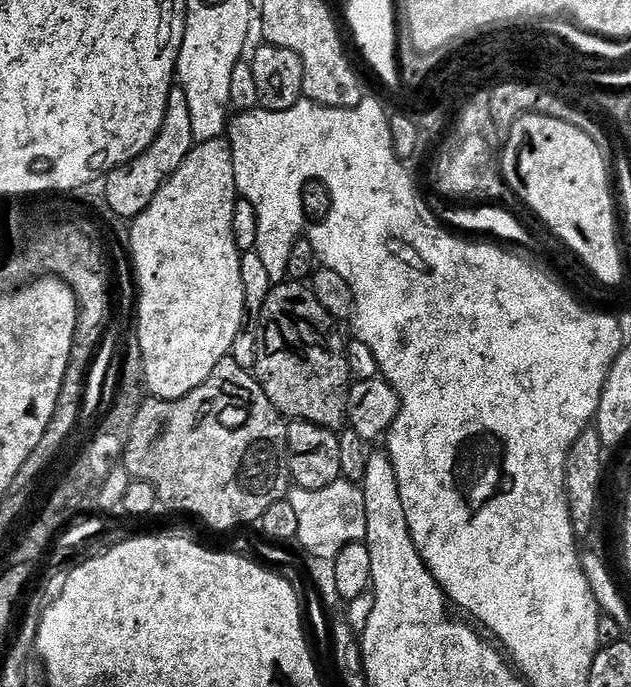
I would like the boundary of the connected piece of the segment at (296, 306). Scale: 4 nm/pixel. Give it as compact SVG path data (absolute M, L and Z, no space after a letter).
M285 283L271 287L262 306L255 375L281 416L340 430L348 419L348 389L354 383L344 340L307 283Z

